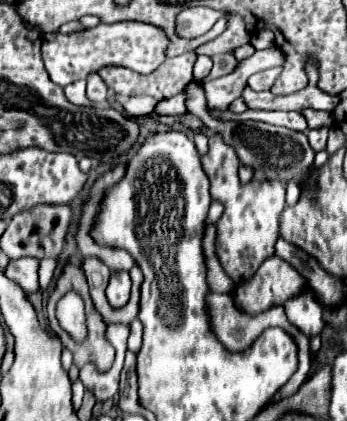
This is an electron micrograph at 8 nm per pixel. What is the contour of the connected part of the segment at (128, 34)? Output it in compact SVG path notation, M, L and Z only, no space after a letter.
M118 22L118 24L98 24L96 28L84 30L84 34L72 34L72 36L64 36L60 32L46 34L42 40L42 58L50 74L50 80L58 86L66 86L110 64L126 66L138 74L150 74L164 62L166 46L168 40L160 28L144 22Z

